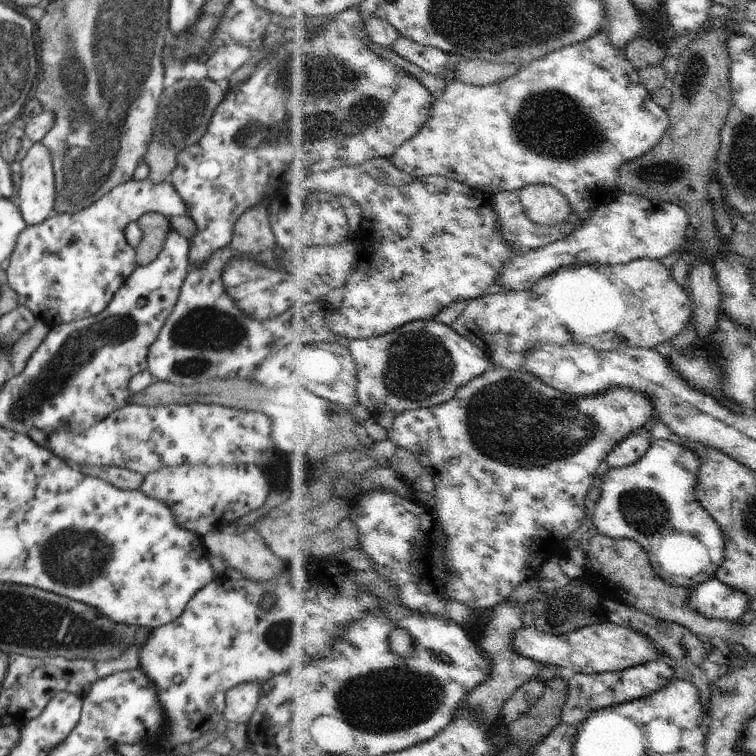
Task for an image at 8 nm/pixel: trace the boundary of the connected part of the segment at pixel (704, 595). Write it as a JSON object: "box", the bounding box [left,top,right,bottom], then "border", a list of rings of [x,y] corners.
{"box":[687,576,751,621],"border":[[[718,576],[693,590],[687,606],[710,619],[734,621],[750,608],[751,598]]]}

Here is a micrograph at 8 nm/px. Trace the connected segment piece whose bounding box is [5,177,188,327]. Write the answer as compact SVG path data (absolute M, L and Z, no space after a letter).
M146 177L143 180L130 179L128 182L115 186L108 194L105 194L100 200L94 202L90 206L83 208L80 212L75 213L56 213L50 214L50 216L41 222L32 226L27 226L19 235L16 241L16 246L9 256L8 261L5 263L5 271L7 272L7 284L8 286L17 292L19 296L18 302L20 305L28 307L35 315L37 319L43 320L49 327L53 327L61 324L68 324L80 319L88 318L89 316L97 315L102 312L108 303L112 300L115 292L127 281L127 278L137 269L136 251L132 248L126 240L124 231L129 223L138 221L144 213L160 213L168 216L182 216L187 215L187 204L184 204L182 197L178 194L178 191L174 188L174 185L170 180L160 181L160 184L154 184L152 180L148 180Z

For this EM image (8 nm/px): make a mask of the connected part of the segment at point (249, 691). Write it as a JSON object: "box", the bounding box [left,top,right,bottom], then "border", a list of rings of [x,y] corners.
{"box":[223,682,261,724],"border":[[[243,682],[226,691],[223,723],[246,724],[256,710],[261,697],[261,686],[256,682]]]}

